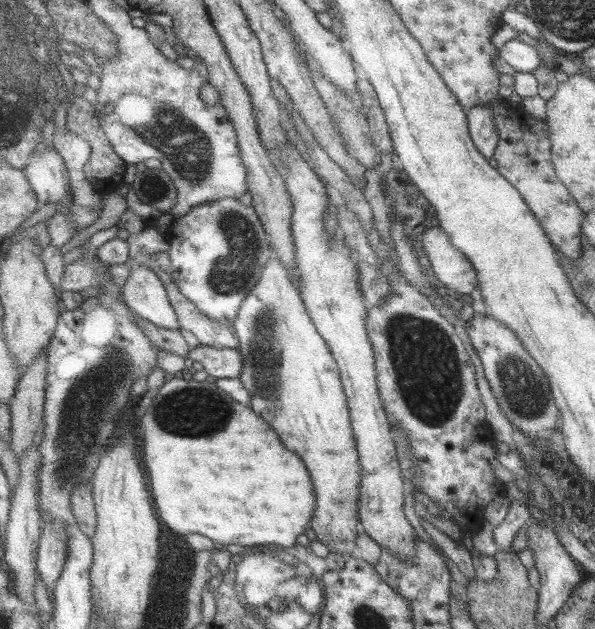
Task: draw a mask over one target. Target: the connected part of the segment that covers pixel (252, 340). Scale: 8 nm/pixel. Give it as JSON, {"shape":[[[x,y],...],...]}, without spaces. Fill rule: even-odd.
{"shape":[[[272,253],[261,281],[232,324],[241,341],[245,366],[240,380],[252,395],[251,408],[278,431],[282,443],[298,453],[312,473],[318,509],[310,527],[330,551],[349,558],[361,535],[363,478],[349,397],[329,343],[310,317],[301,289],[276,254]]]}

